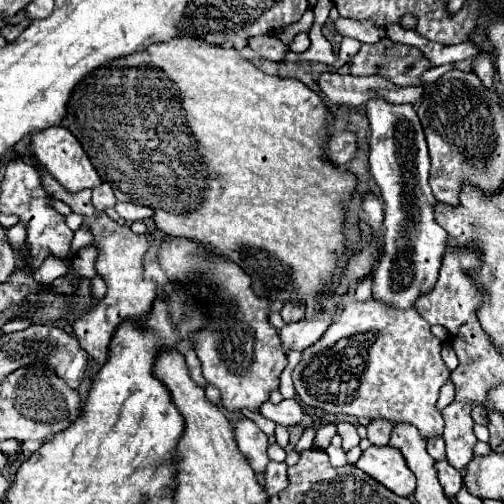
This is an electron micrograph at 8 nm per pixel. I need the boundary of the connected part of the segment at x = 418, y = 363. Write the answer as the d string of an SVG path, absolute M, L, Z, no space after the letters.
M369 298L365 302L347 300L341 316L327 328L325 336L303 352L303 360L293 370L297 396L305 406L313 406L327 414L351 414L357 418L387 418L395 424L413 424L423 438L441 436L443 418L435 408L441 386L449 380L451 370L441 360L441 340L433 336L431 324L415 310L403 310L383 300Z

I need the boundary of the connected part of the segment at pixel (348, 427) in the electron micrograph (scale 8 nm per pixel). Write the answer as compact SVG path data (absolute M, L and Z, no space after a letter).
M339 422L337 424L337 432L343 438L343 450L351 450L361 440L359 434L357 434L357 430L355 430L355 426L351 422Z

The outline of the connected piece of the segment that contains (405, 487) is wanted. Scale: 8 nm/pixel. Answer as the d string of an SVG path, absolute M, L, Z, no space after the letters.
M369 446L355 466L399 496L409 496L415 490L415 476L407 468L405 456L399 448Z

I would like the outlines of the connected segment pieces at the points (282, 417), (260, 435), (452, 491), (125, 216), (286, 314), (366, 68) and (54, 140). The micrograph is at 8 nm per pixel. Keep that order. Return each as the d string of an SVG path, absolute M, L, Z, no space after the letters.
M283 400L279 404L273 402L265 402L261 406L261 414L269 420L273 420L275 424L283 424L283 426L291 426L291 424L301 424L301 420L307 416L305 408L301 406L299 400Z
M239 418L235 426L235 440L241 454L249 460L251 468L255 470L255 474L265 474L265 468L271 462L267 456L267 448L269 448L267 434L259 430L255 422L247 418Z
M445 460L437 462L435 468L439 472L439 482L441 482L443 490L445 490L445 496L449 500L453 500L457 496L457 492L461 490L461 486L463 486L463 474L457 468L453 468L449 462L445 462Z
M119 202L115 206L115 212L119 214L121 220L125 220L127 224L133 224L137 220L149 220L153 218L153 210L147 208L147 206L137 206L137 204L125 204L125 202Z
M287 302L281 310L281 316L285 320L285 324L293 324L293 322L299 322L305 318L305 306L303 304L293 304L293 302Z
M381 38L375 44L363 44L351 58L353 76L383 76L397 86L421 86L421 74L433 64L419 48Z
M63 126L49 128L49 132L33 134L31 142L29 142L29 152L31 152L35 164L43 172L51 174L67 192L81 192L85 188L95 188L95 186L101 184L101 176L93 168L89 156L85 156L81 142Z

